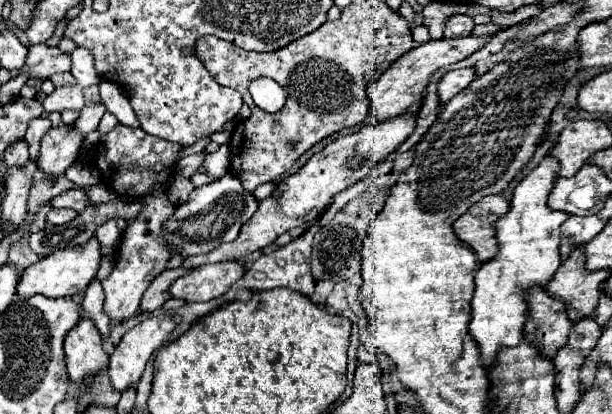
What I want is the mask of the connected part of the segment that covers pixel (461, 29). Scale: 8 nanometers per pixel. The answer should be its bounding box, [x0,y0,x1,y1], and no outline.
[444,16,474,38]

